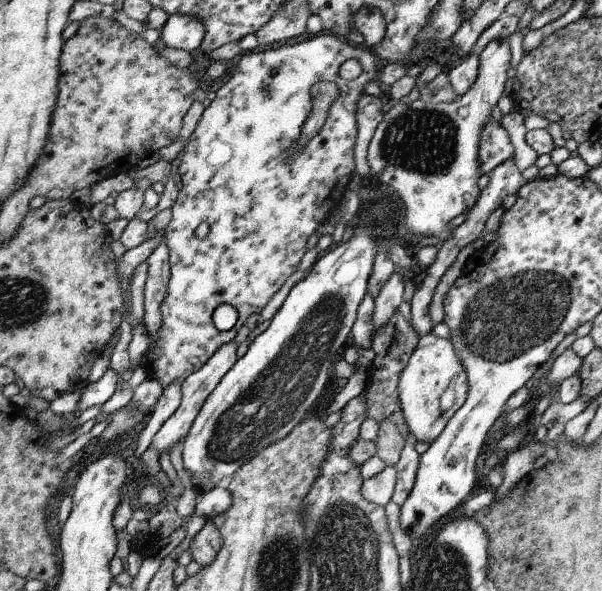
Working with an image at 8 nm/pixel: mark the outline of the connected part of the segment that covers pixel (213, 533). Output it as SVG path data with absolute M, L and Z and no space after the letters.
M208 520L205 526L194 536L189 550L193 562L201 568L208 567L217 556L218 550L223 546L224 538L219 529Z

